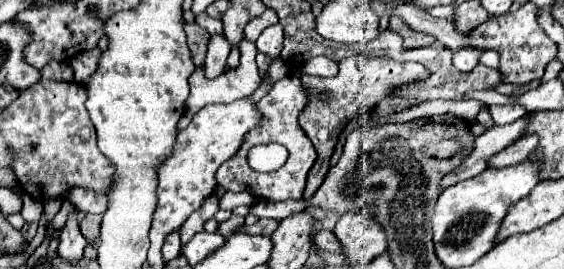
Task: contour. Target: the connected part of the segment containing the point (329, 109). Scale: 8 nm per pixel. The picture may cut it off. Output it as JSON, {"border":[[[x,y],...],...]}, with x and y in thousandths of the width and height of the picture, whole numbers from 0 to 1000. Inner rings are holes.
{"border":[[[629,201],[619,208],[612,223],[601,230],[601,268],[590,290],[566,290],[566,283],[534,283],[534,297],[541,305],[541,320],[548,320],[548,335],[555,342],[583,342],[587,372],[566,372],[548,387],[548,401],[537,409],[530,461],[541,483],[541,498],[548,506],[548,520],[555,528],[559,558],[562,558],[562,595],[555,610],[555,625],[548,632],[544,654],[544,691],[537,714],[537,736],[551,736],[551,721],[562,714],[562,699],[573,684],[580,639],[583,639],[583,595],[590,572],[590,550],[598,535],[601,498],[608,491],[608,476],[615,468],[619,446],[633,439],[637,416],[644,401],[665,401],[672,379],[686,372],[693,342],[707,335],[715,312],[722,305],[739,305],[739,297],[757,297],[764,275],[761,260],[743,238],[743,230],[704,230],[693,216],[661,216],[661,208],[647,208],[647,201]]]}

